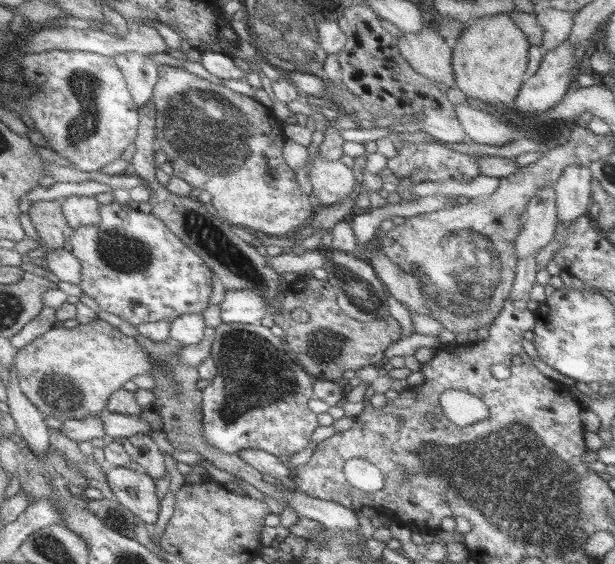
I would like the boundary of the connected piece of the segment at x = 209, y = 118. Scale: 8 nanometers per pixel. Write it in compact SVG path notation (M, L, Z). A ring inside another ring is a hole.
M160 65L160 67L161 78L153 98L153 102L157 104L158 108L158 146L159 150L165 150L165 152L169 154L169 160L174 167L175 176L183 178L195 189L199 188L202 191L207 191L212 198L211 206L215 207L215 212L218 212L218 215L229 224L234 224L237 227L245 226L245 228L251 228L251 230L262 232L268 237L291 236L294 234L294 231L302 228L305 222L315 213L316 208L311 205L309 197L299 188L296 172L293 172L293 170L285 164L285 160L283 160L282 151L287 139L283 133L284 126L275 118L273 111L269 110L269 108L265 108L265 106L261 106L253 97L232 92L229 88L225 88L225 86L221 84L207 81L207 79L193 74L183 67L169 65Z

